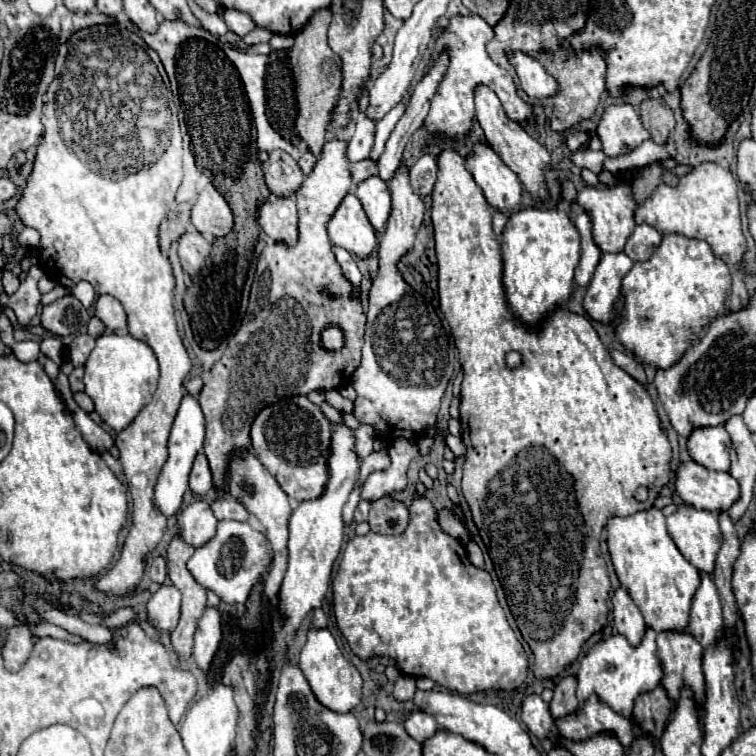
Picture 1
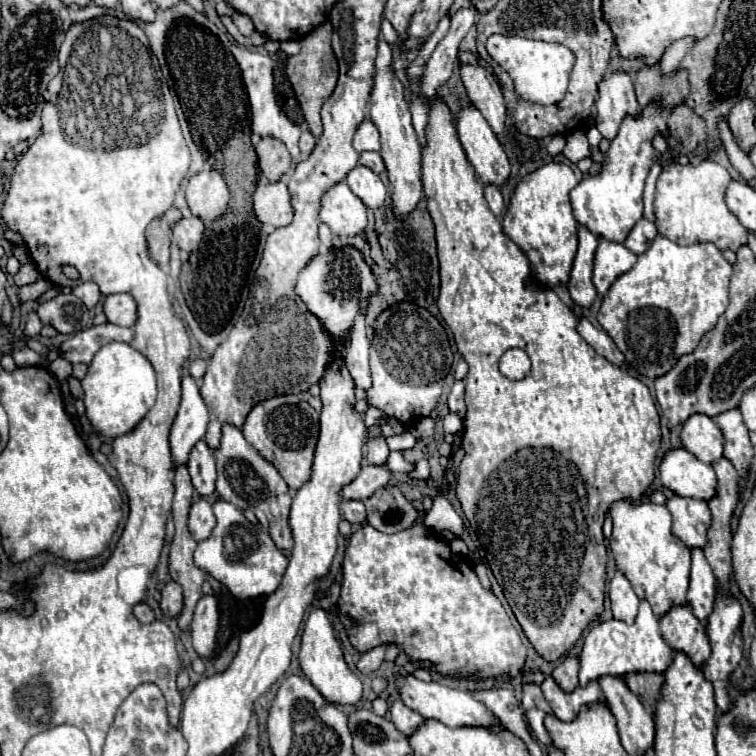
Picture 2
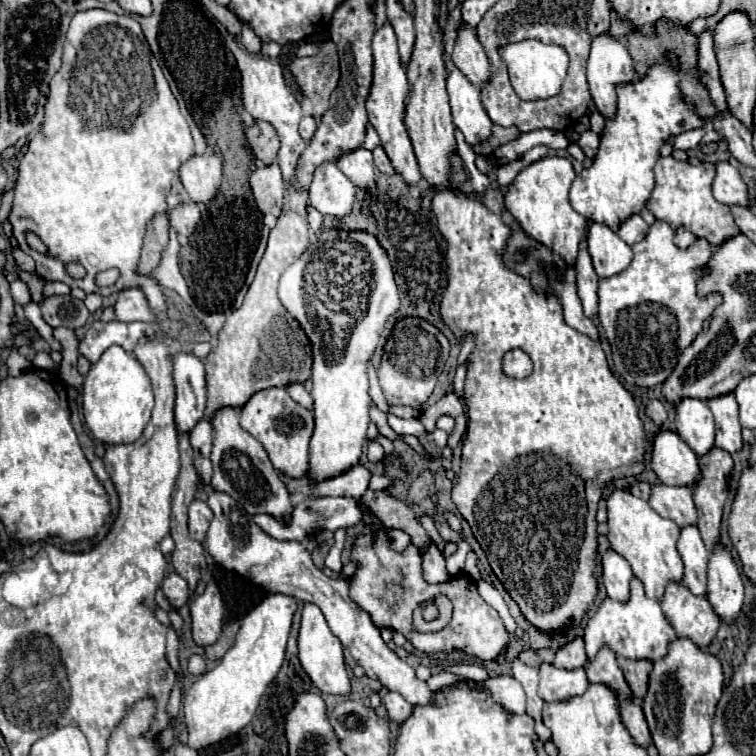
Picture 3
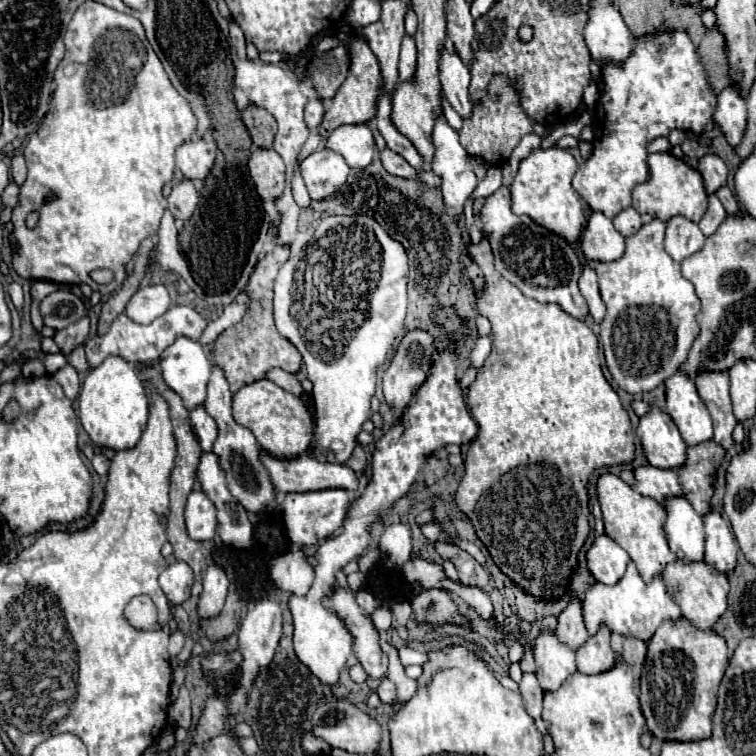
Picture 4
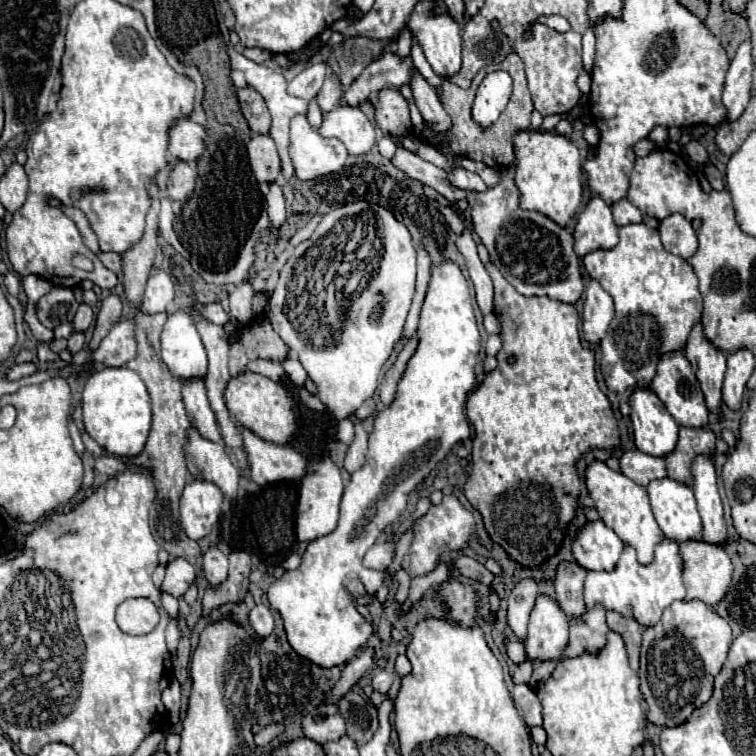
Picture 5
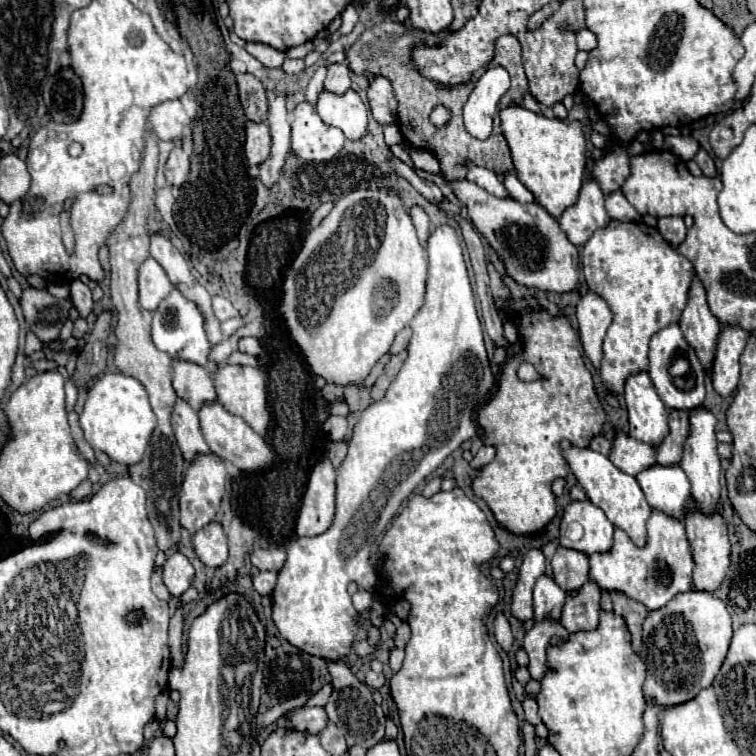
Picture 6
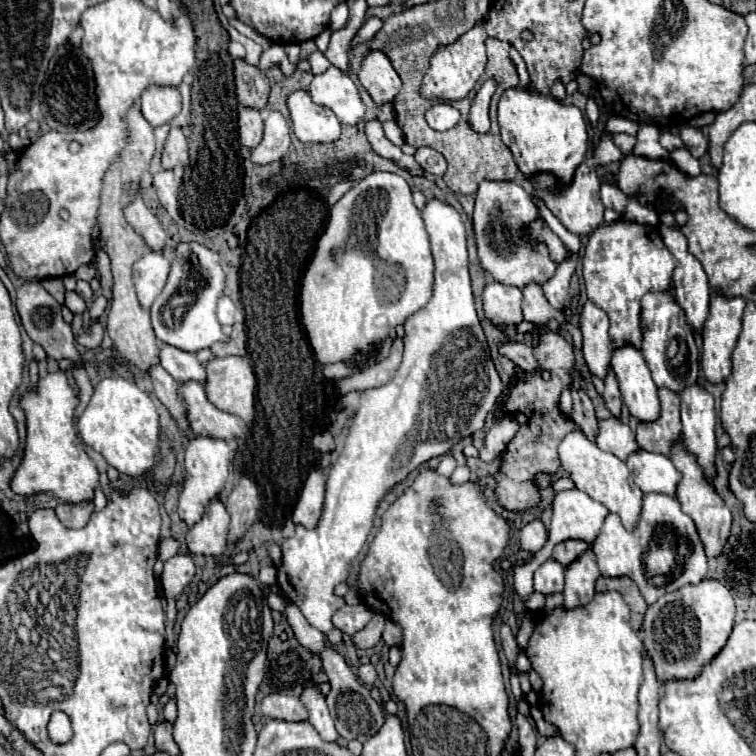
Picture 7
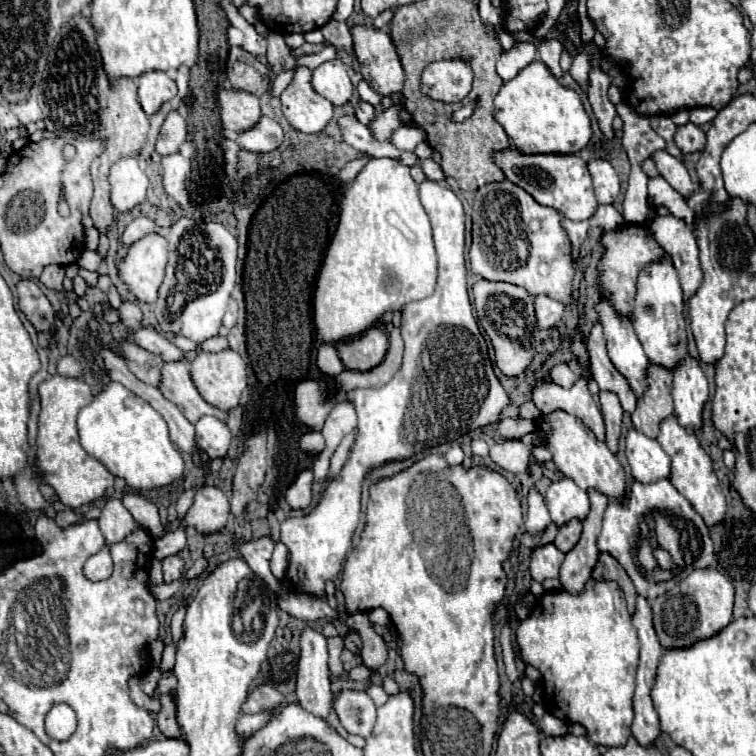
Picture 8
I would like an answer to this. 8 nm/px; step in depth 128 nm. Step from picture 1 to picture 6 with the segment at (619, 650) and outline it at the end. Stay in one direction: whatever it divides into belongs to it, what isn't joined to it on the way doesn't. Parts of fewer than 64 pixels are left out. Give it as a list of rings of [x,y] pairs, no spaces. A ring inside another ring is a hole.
[[[658,510],[652,512],[648,524],[648,542],[644,548],[634,546],[634,542],[626,536],[626,532],[616,530],[614,532],[614,546],[606,554],[592,554],[590,556],[590,580],[600,586],[600,590],[606,592],[622,592],[630,600],[636,600],[646,606],[648,612],[658,610],[666,606],[676,594],[690,592],[692,590],[692,554],[688,548],[684,524],[680,520],[674,520]],[[670,566],[670,582],[662,584],[658,578],[658,572]]]

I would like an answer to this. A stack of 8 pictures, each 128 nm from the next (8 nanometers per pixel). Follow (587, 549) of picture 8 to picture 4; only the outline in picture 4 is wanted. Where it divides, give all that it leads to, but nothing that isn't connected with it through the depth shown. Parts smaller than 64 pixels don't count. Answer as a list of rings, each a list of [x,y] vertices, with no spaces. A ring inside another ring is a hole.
[[[602,626],[596,636],[588,638],[588,642],[578,648],[576,664],[582,674],[598,674],[614,668],[616,656],[610,648],[610,630],[606,626]]]

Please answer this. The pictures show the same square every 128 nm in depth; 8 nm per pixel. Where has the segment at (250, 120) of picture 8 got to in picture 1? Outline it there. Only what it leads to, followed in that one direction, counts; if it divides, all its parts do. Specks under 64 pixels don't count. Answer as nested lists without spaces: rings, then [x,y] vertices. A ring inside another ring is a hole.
[[[270,194],[268,202],[260,208],[258,224],[274,242],[294,246],[298,242],[298,208],[294,196],[278,198]]]

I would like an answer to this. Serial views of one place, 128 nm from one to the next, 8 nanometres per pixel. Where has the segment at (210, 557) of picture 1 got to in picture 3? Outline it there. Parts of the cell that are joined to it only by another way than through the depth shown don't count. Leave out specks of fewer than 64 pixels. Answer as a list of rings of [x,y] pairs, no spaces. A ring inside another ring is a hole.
[[[214,492],[208,498],[208,506],[214,512],[214,520],[206,532],[204,550],[214,558],[216,564],[220,564],[224,570],[236,572],[254,586],[260,586],[268,592],[280,592],[290,594],[302,602],[316,604],[322,614],[326,616],[326,622],[334,636],[350,650],[354,660],[366,670],[366,674],[374,680],[380,680],[382,686],[386,686],[392,692],[398,692],[404,696],[406,702],[412,706],[426,706],[434,704],[434,690],[428,688],[428,684],[420,678],[416,678],[414,668],[408,666],[404,660],[400,660],[380,638],[380,630],[372,624],[370,616],[350,600],[348,596],[348,582],[340,578],[330,578],[322,570],[318,570],[310,558],[310,552],[300,542],[288,542],[288,540],[276,540],[262,532],[260,526],[254,524],[252,516],[228,494]]]

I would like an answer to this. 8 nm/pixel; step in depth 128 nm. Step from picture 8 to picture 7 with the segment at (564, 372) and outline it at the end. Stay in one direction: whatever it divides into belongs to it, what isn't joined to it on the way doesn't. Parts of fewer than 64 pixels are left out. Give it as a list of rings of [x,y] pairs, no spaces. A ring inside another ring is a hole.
[[[506,340],[500,344],[500,354],[510,358],[516,366],[520,366],[524,372],[536,372],[538,364],[534,360],[534,354],[530,350],[528,344],[524,342],[518,342],[518,340]],[[572,388],[572,420],[582,428],[586,438],[590,442],[596,442],[598,434],[598,418],[594,414],[592,400],[584,390],[574,390]]]

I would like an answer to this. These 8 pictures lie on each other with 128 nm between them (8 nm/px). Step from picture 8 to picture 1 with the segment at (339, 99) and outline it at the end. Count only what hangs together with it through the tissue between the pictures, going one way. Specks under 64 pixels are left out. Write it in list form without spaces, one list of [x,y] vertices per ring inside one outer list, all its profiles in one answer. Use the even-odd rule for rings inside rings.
[[[370,176],[362,184],[358,184],[356,196],[362,202],[374,230],[382,234],[386,230],[386,220],[390,218],[390,208],[392,208],[392,196],[388,184],[378,176]]]

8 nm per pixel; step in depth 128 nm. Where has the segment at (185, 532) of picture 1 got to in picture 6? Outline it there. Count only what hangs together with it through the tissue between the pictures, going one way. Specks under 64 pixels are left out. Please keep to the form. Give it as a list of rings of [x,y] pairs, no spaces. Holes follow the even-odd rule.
[[[216,454],[198,456],[190,464],[190,468],[184,476],[182,492],[180,492],[180,524],[190,534],[194,534],[194,532],[198,532],[198,528],[204,528],[206,524],[214,522],[222,496],[224,496],[224,482],[226,482],[226,466]]]

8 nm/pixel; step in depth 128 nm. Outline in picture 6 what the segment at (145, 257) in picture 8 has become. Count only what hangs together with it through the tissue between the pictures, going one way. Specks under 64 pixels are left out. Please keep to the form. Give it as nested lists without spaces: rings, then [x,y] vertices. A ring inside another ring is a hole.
[[[148,258],[140,266],[138,288],[140,288],[140,304],[146,310],[158,308],[158,304],[172,292],[172,284],[170,284],[166,272],[154,258]]]

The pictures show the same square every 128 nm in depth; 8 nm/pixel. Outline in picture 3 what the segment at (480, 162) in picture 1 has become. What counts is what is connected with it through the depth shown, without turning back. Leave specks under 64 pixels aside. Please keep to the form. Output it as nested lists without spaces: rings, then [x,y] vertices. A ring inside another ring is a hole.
[[[452,70],[446,80],[448,96],[450,96],[450,108],[452,108],[452,120],[456,128],[464,134],[468,146],[482,144],[486,136],[490,136],[490,116],[486,116],[486,110],[480,100],[480,90],[472,86],[466,76],[460,70]]]

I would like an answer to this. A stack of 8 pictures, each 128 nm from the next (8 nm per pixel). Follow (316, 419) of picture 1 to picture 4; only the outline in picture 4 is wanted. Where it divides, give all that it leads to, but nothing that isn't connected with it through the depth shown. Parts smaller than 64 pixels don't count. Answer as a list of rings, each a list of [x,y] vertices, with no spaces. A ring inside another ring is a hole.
[[[260,380],[240,388],[234,394],[232,412],[234,420],[240,426],[246,426],[270,456],[302,456],[312,444],[312,416],[304,402],[270,380]]]

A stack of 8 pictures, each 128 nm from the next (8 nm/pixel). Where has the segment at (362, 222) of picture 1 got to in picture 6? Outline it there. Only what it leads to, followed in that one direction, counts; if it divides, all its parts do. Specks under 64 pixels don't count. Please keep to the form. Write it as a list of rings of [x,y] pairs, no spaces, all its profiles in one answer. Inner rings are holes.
[[[308,102],[294,108],[292,120],[292,152],[306,162],[326,162],[340,154],[344,146],[342,130],[320,120]]]

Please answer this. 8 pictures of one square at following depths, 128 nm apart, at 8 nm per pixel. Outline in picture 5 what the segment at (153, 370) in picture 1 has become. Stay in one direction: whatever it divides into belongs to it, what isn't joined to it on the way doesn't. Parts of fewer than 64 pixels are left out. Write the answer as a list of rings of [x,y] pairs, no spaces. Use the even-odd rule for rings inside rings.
[[[102,368],[94,372],[82,392],[84,426],[90,438],[94,438],[108,454],[114,456],[138,456],[146,444],[150,430],[150,396],[140,376],[122,368]]]

